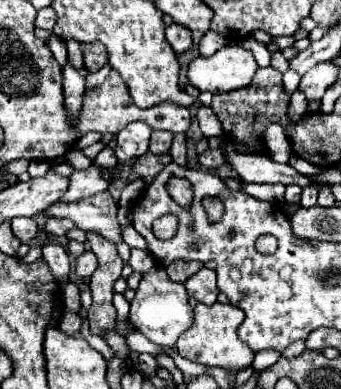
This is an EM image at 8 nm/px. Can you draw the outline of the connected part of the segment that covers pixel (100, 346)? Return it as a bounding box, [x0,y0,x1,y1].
[81,319,113,361]

